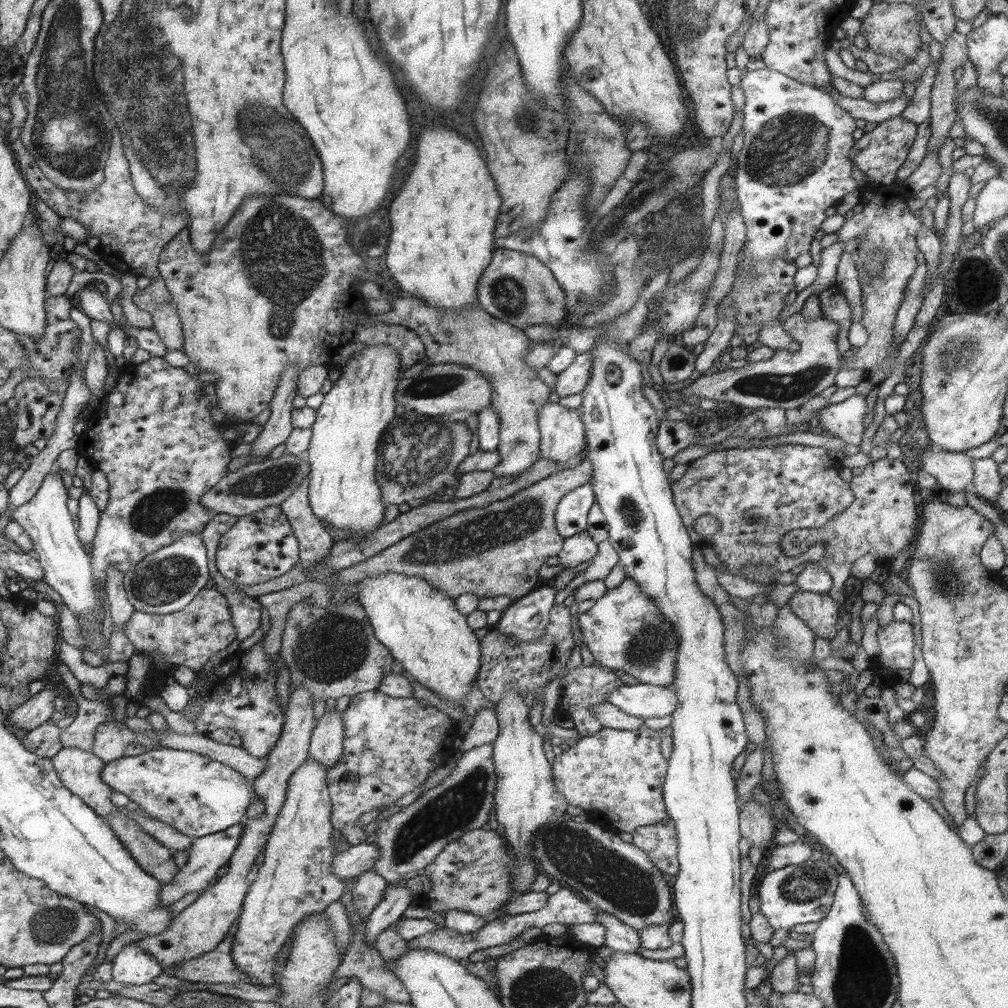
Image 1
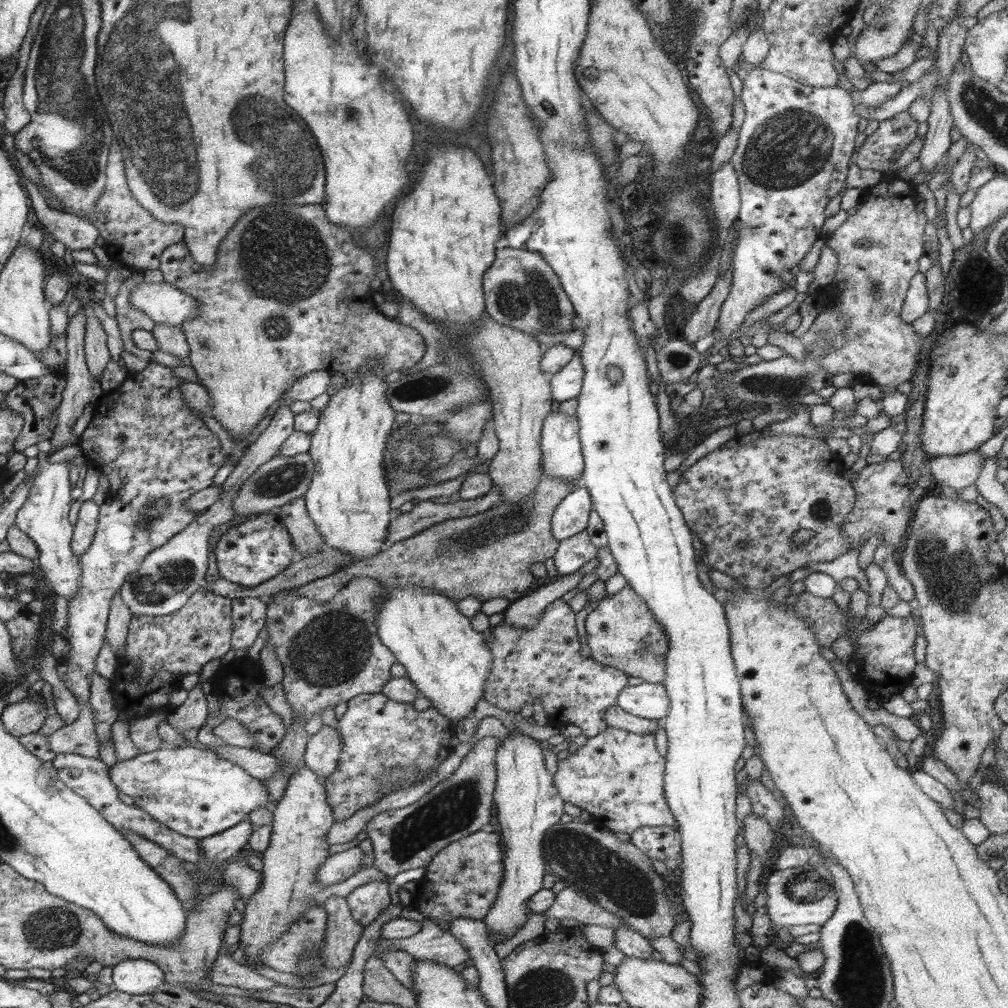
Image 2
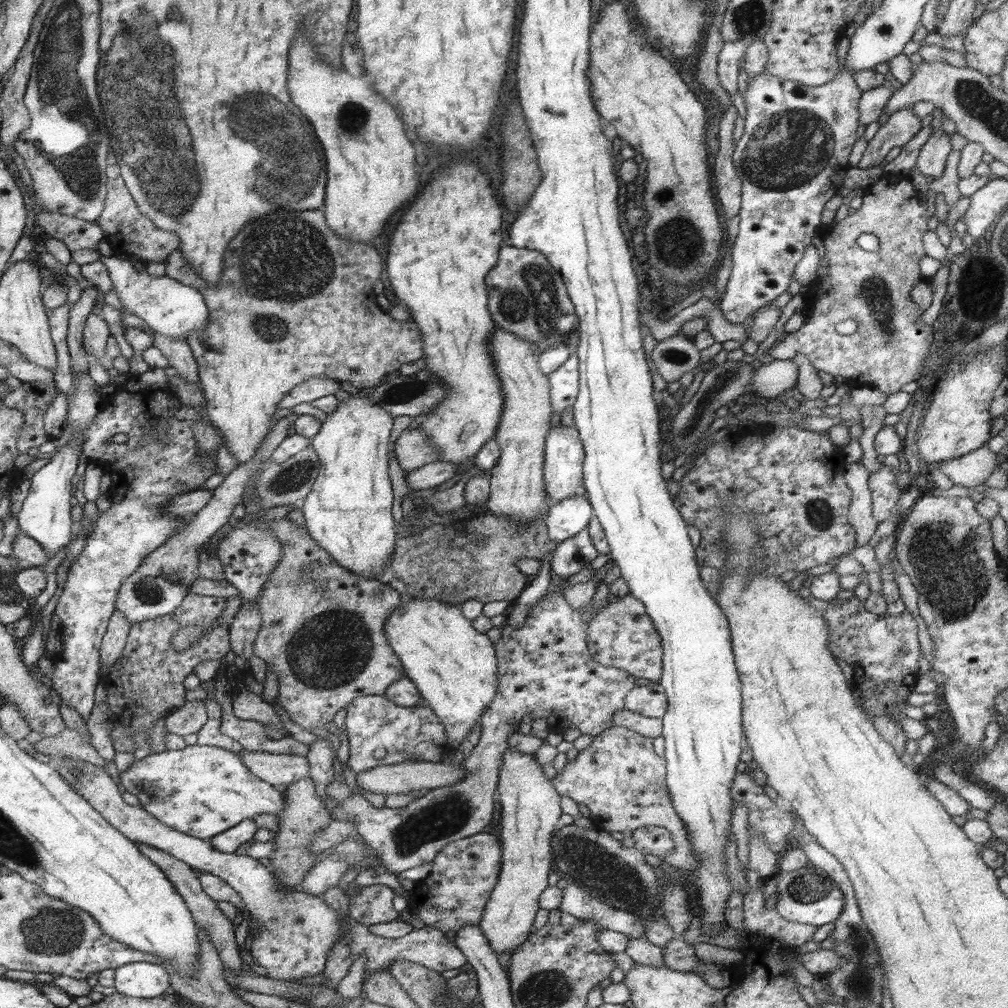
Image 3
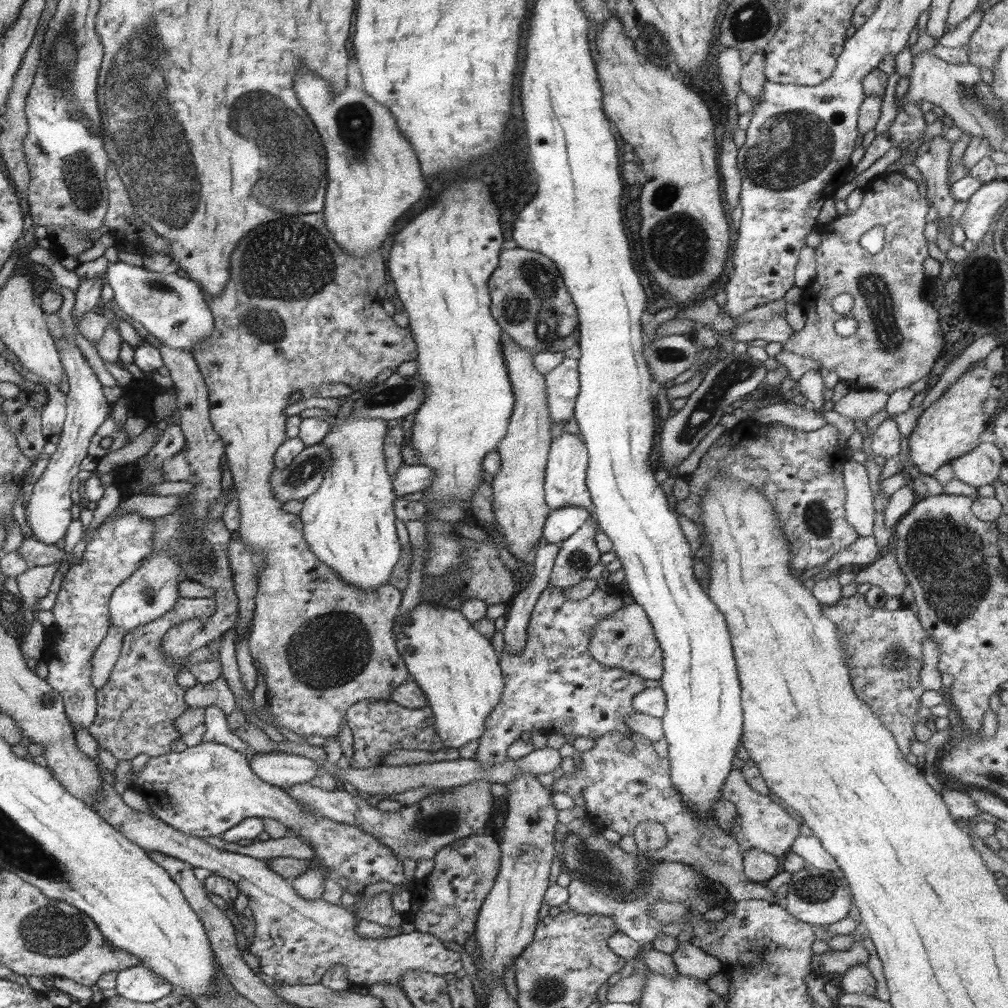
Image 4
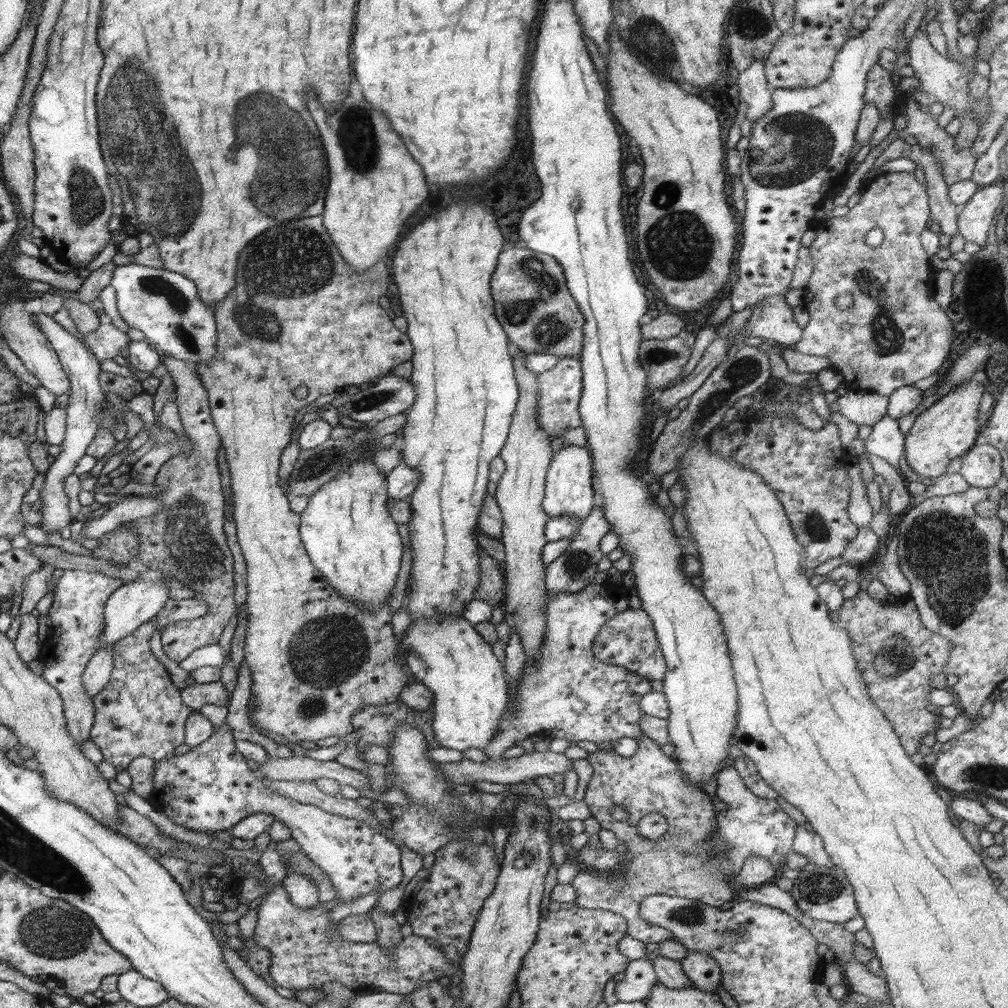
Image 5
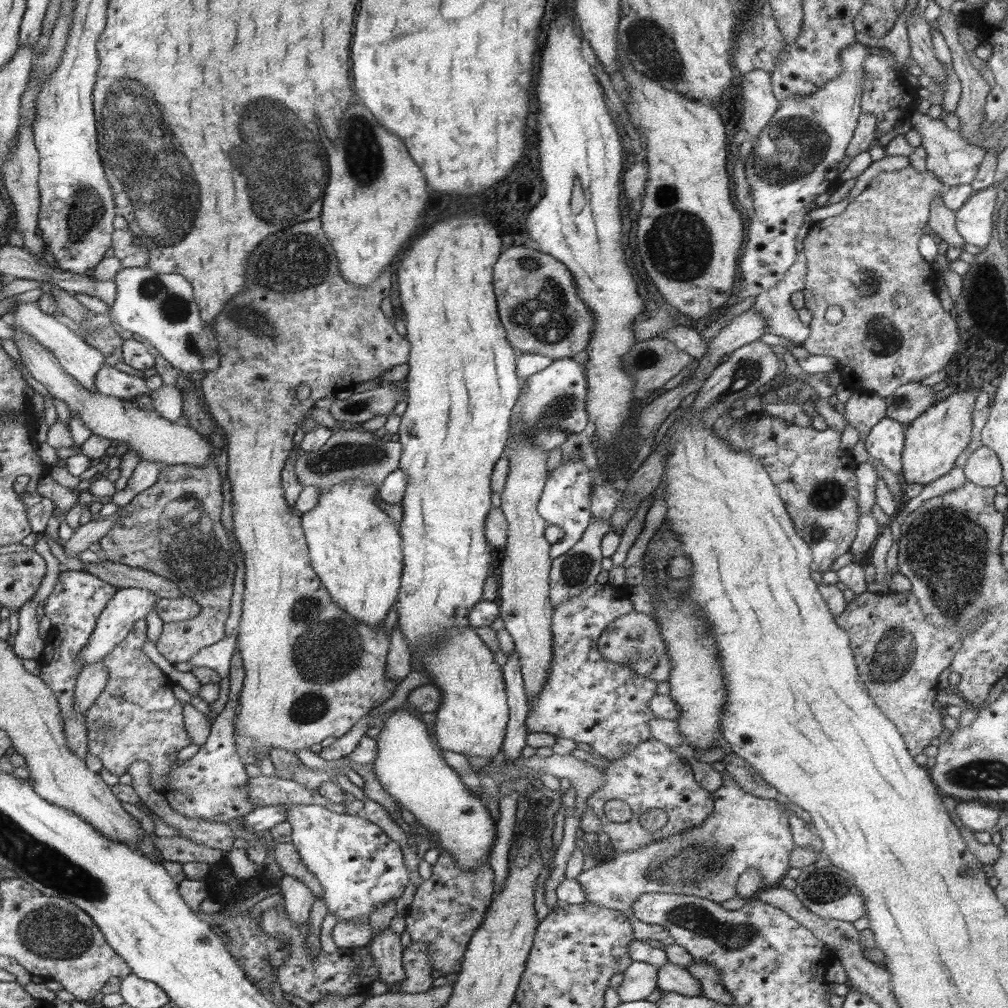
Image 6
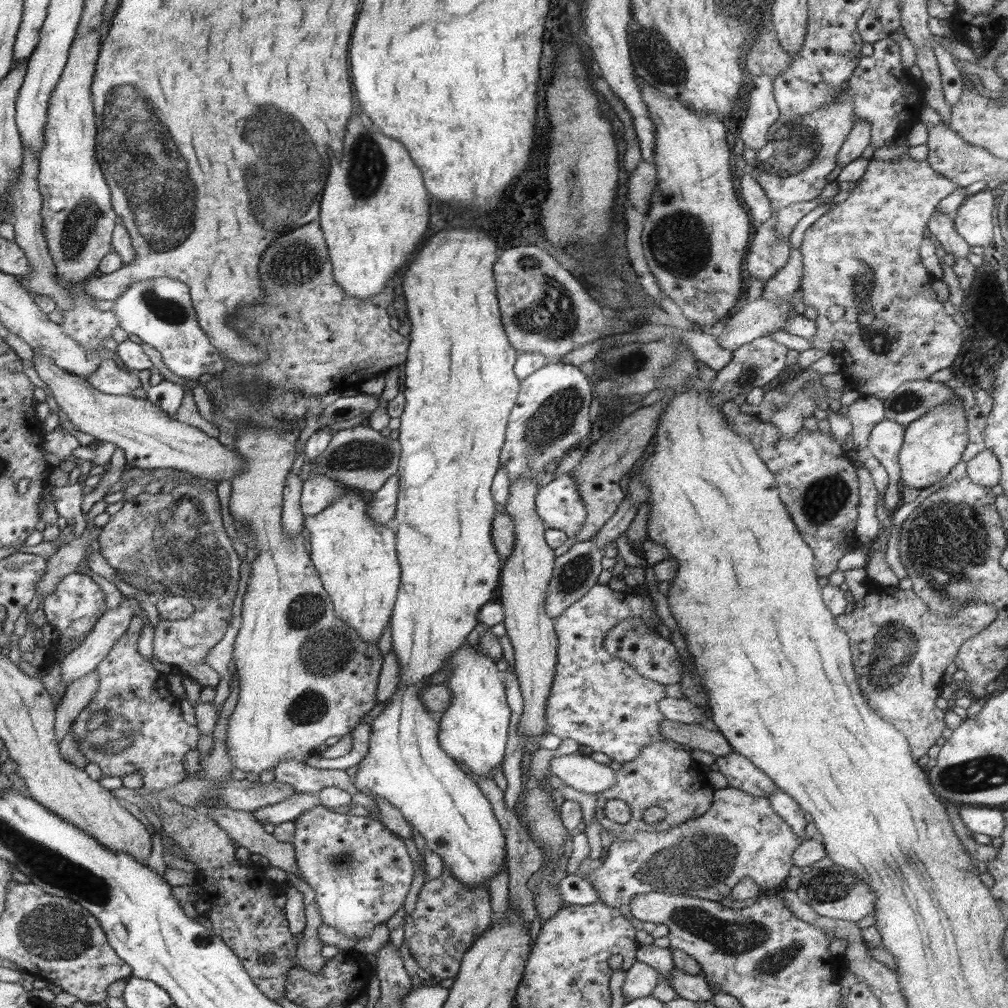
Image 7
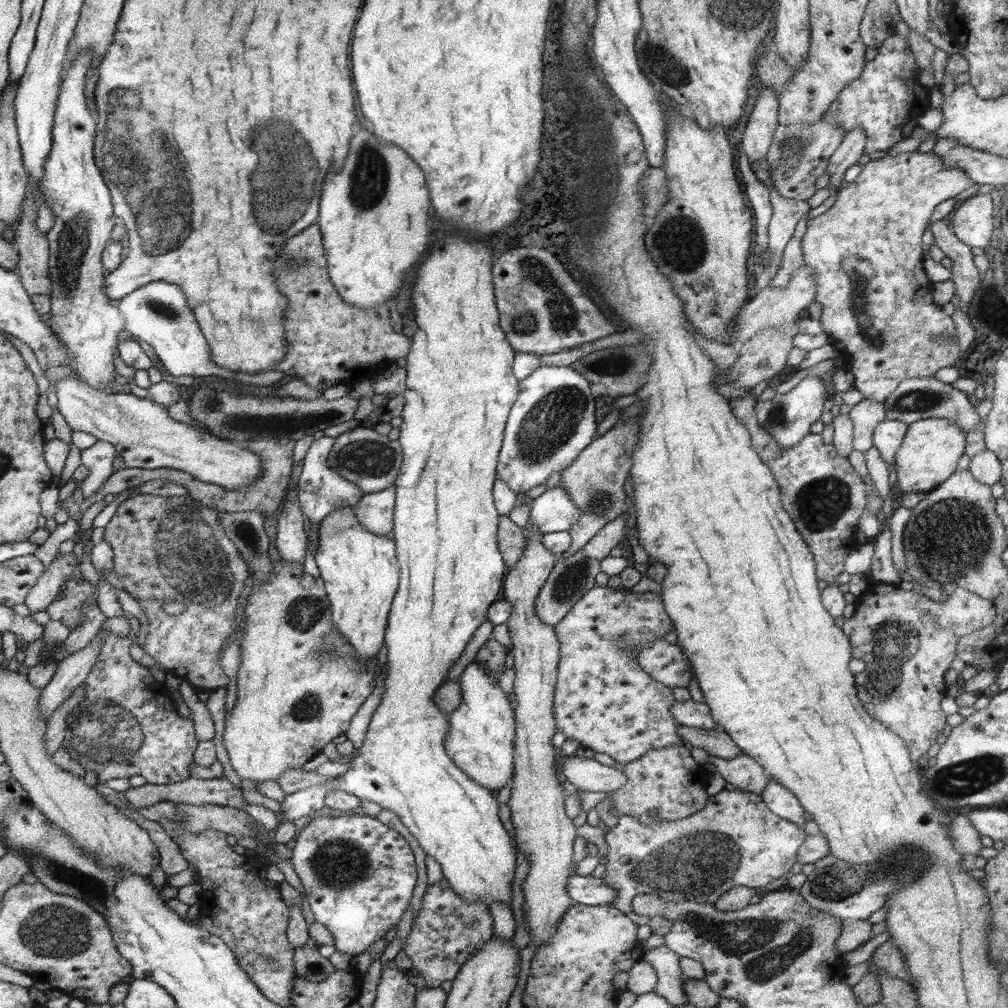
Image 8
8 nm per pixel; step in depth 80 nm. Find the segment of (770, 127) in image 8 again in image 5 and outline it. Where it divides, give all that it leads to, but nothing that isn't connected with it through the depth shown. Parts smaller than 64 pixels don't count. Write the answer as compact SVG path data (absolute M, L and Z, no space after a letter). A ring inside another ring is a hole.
M755 60L746 70L740 71L736 84L741 98L749 106L747 118L755 123L772 108L772 93L764 74L764 63Z

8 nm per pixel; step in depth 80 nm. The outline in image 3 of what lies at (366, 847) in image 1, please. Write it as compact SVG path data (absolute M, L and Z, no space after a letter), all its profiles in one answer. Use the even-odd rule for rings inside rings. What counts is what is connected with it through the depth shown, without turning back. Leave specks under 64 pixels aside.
M329 855L318 864L314 864L314 868L306 875L306 880L298 885L297 890L309 895L321 896L328 889L339 887L340 879L348 870L348 863Z

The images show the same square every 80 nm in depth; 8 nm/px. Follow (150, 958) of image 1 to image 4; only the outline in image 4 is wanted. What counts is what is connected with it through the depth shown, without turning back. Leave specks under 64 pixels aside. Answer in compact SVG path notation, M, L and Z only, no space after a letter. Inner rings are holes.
M138 965L117 973L115 994L138 1003L156 1003L175 993L169 981L158 976L151 968Z

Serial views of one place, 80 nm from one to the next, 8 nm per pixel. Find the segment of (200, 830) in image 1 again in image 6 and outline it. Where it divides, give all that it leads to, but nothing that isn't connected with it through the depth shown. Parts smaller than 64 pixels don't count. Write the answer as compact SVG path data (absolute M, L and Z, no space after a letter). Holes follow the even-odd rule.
M234 648L230 659L230 700L214 719L208 740L199 747L192 758L178 762L169 772L168 783L159 790L164 795L174 812L186 818L202 818L208 822L228 822L237 816L248 815L254 811L255 804L247 792L249 777L244 768L244 761L237 751L235 719L239 708L239 698L245 679L245 670L240 650ZM290 803L287 804L285 822L291 826L291 839L300 860L316 876L324 890L322 902L328 906L328 915L334 915L337 923L370 918L378 908L396 902L394 898L398 898L410 882L410 874L406 870L404 855L398 843L392 841L377 824L359 814L334 812L325 805Z

